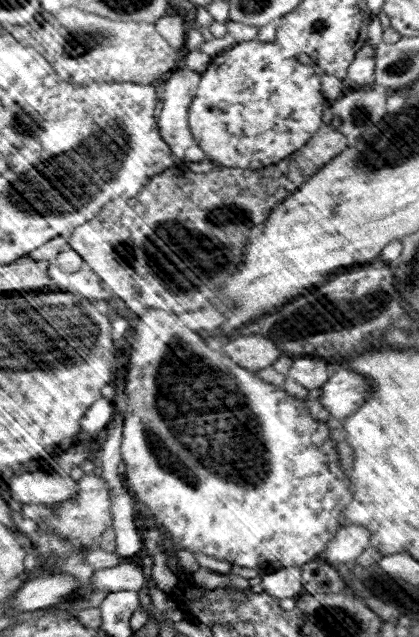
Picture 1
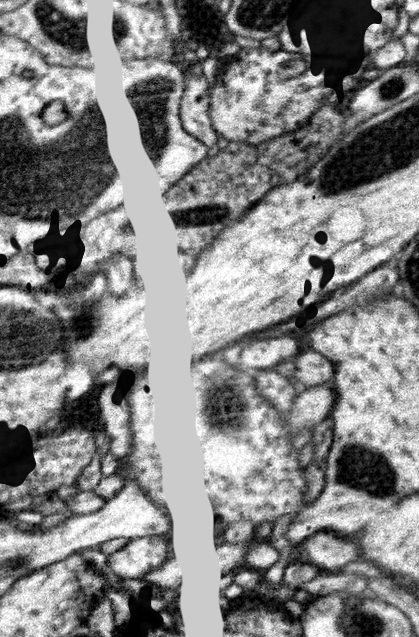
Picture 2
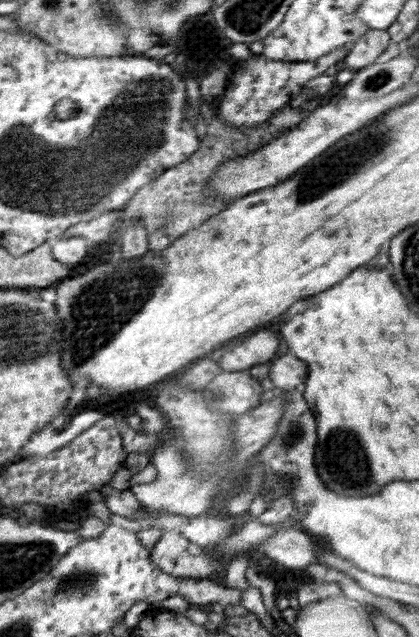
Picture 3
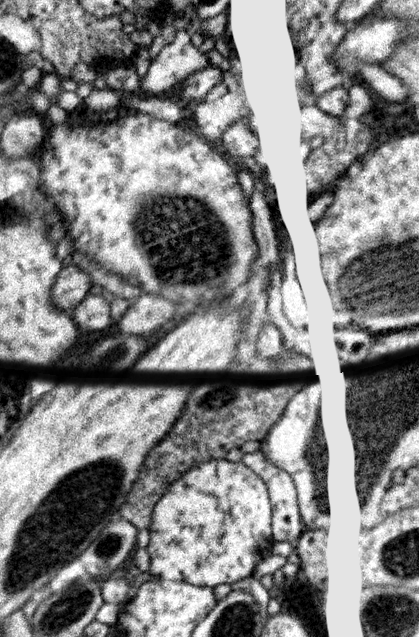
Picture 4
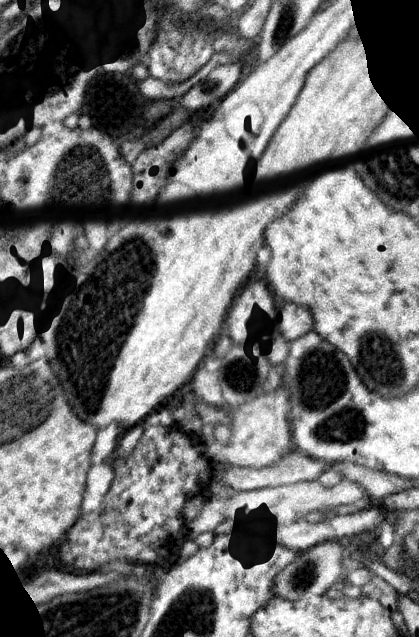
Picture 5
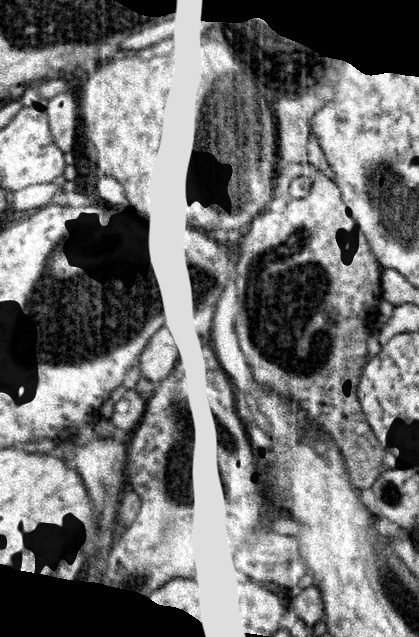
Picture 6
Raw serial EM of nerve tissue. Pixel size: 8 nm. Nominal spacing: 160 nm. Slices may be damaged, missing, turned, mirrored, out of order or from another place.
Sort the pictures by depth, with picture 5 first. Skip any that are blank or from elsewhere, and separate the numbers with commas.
5, 3, 2, 4, 1, 6

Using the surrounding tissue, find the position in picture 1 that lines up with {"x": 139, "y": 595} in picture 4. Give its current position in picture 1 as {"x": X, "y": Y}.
{"x": 342, "y": 54}

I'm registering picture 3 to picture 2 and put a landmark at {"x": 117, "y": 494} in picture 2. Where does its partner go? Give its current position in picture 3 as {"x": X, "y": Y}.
{"x": 137, "y": 491}

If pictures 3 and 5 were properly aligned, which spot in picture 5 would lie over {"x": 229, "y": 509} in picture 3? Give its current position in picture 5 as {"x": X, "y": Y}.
{"x": 300, "y": 478}

